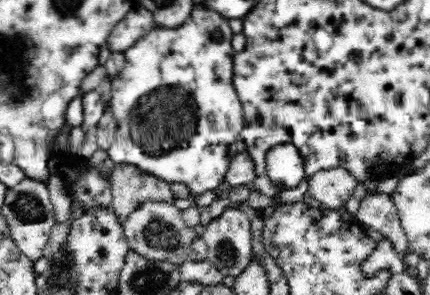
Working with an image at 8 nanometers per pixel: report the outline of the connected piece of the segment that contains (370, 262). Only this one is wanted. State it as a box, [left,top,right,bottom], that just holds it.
[361,237,407,278]

